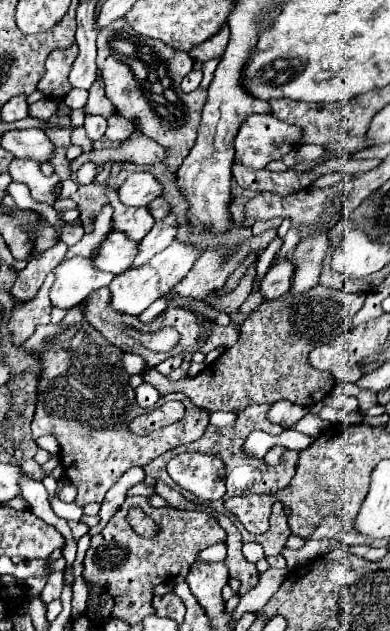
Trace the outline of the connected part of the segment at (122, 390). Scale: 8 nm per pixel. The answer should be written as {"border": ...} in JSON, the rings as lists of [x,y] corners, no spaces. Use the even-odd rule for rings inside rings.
{"border":[[[81,306],[67,312],[61,324],[37,326],[35,334],[23,348],[41,356],[43,376],[39,380],[39,402],[31,424],[33,438],[53,433],[60,446],[59,458],[64,473],[77,488],[75,504],[103,502],[105,492],[131,466],[145,466],[163,452],[195,442],[203,436],[209,416],[179,392],[163,396],[163,402],[179,400],[185,404],[183,420],[163,426],[147,436],[129,432],[129,422],[145,410],[135,402],[135,390],[129,384],[129,374],[123,368],[123,352],[107,342],[81,314]],[[77,440],[77,444],[73,444]]]}

